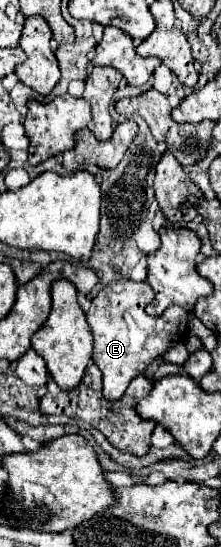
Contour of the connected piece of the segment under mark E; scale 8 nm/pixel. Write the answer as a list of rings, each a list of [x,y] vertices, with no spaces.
[[[118,279],[98,291],[86,313],[90,331],[94,335],[92,359],[102,371],[102,393],[108,401],[120,399],[134,377],[142,375],[152,361],[160,359],[172,345],[188,337],[188,311],[172,305],[162,315],[152,317],[144,311],[152,297],[154,291],[146,281],[138,283],[130,279]]]

